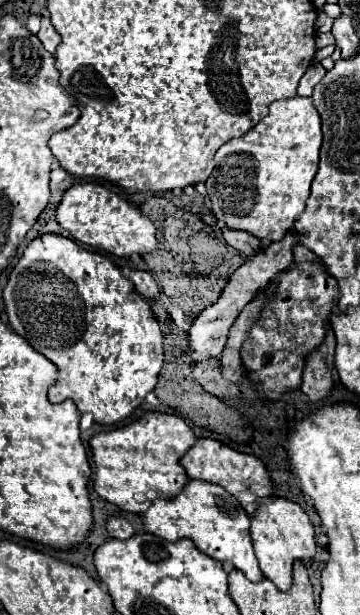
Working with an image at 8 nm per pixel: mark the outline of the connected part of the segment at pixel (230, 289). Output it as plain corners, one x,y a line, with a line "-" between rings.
285,234
283,240
269,244
261,254
255,254
251,260
247,260
239,270
233,272
231,282
225,286
223,294
219,296
219,300
215,304
211,304
209,308
205,308
193,322
191,328
187,332
187,340
189,340
189,348
193,352
199,354
209,354
209,356
219,356
225,348
227,342
227,334
229,328
233,326
237,314
241,312
241,308
255,296
255,292
259,292
259,288
265,288
265,284
281,270
285,270
291,264
291,248
297,244
297,236
293,234

